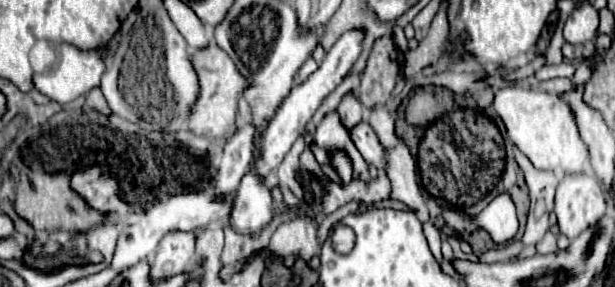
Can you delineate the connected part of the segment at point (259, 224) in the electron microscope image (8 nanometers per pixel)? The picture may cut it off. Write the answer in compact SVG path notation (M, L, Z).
M250 168L234 194L230 228L244 236L256 236L274 220L274 216L276 208L272 192L268 184L264 184L264 178L260 178L260 174Z

